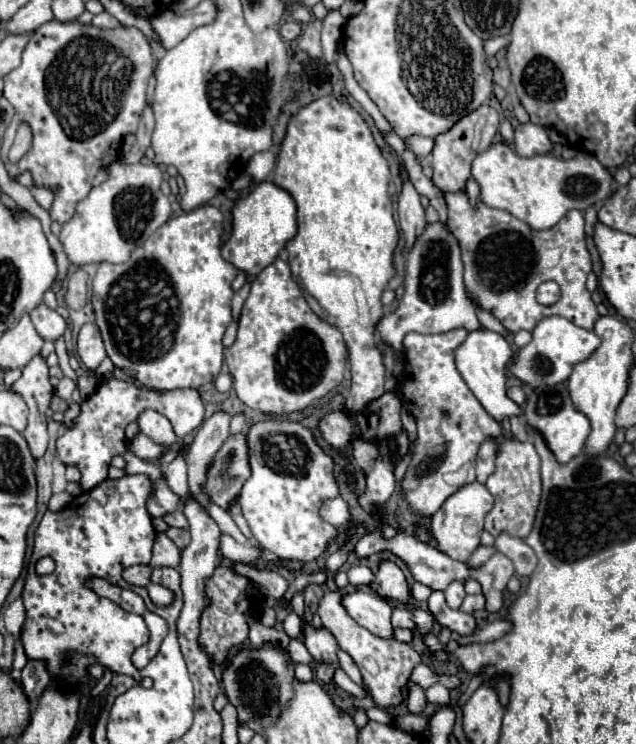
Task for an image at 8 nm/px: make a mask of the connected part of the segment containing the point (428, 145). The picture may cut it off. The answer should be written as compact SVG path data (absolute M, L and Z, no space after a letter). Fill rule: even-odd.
M414 135L414 137L406 139L406 145L408 145L416 155L426 157L426 155L432 151L432 147L434 147L434 139L432 139L432 137L418 137L418 135Z

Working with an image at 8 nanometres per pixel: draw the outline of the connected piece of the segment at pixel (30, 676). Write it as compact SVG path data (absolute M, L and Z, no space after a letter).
M30 659L22 669L22 687L26 697L34 703L42 695L42 691L48 687L48 683L50 683L50 675L48 675L46 663Z

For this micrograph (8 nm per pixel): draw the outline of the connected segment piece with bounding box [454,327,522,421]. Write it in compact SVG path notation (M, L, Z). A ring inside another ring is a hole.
M484 327L470 331L468 337L464 339L464 343L460 343L460 347L456 347L456 351L454 351L456 367L462 375L462 379L466 381L470 391L478 397L482 407L496 421L502 421L504 417L512 417L512 415L522 413L522 409L506 397L506 385L504 383L506 383L506 365L510 363L510 357L512 357L512 349L506 343L506 339L500 333L484 329Z

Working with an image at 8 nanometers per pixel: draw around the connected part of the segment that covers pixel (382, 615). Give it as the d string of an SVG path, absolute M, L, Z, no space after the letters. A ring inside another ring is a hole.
M356 591L346 593L342 599L342 605L370 633L382 637L382 639L394 639L394 627L390 623L392 617L392 605L382 599L380 595L372 591Z

